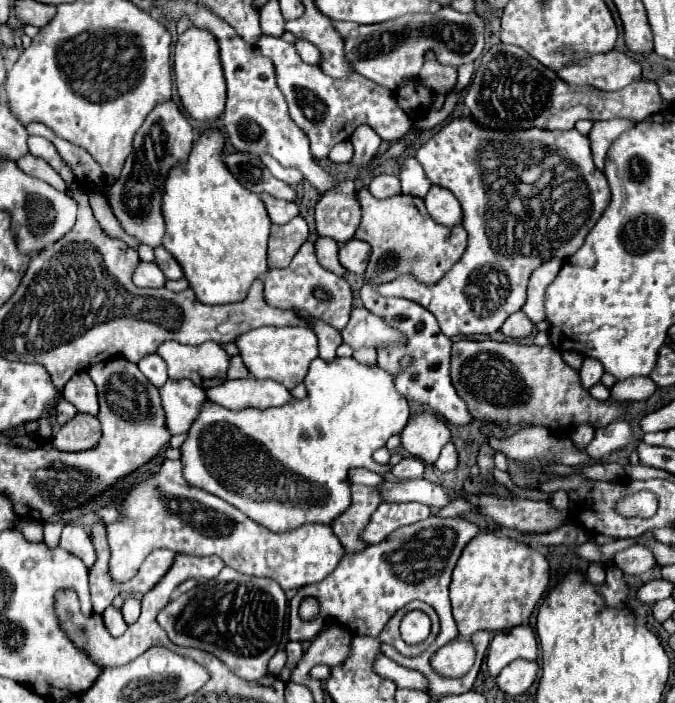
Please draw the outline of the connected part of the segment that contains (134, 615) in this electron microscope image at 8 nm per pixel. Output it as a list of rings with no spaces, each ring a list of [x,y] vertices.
[[[126,599],[124,607],[122,607],[122,615],[124,615],[124,621],[126,621],[128,625],[134,623],[134,621],[138,619],[138,615],[140,615],[140,601],[136,601],[136,599]]]

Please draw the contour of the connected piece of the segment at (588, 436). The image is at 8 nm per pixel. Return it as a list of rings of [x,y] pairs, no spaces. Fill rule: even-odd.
[[[578,425],[578,427],[572,429],[570,439],[574,441],[578,451],[584,451],[584,447],[592,441],[592,435],[594,435],[594,427],[590,427],[590,425]]]

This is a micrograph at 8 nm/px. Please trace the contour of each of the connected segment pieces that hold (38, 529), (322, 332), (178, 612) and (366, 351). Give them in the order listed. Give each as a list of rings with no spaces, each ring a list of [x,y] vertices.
[[[22,519],[20,523],[16,523],[16,529],[22,531],[22,535],[28,541],[40,541],[42,539],[42,523],[32,521],[32,519]]]
[[[318,323],[314,327],[316,335],[318,335],[318,351],[320,351],[320,357],[324,361],[330,361],[336,357],[336,347],[342,343],[342,337],[336,329],[330,329],[326,327],[326,323]]]
[[[224,567],[218,577],[172,599],[166,613],[158,615],[158,623],[176,645],[204,649],[216,655],[234,675],[258,681],[266,675],[268,661],[282,641],[286,605],[284,589],[274,579],[250,577]]]
[[[363,347],[362,349],[355,350],[353,357],[360,363],[375,366],[377,365],[377,354],[375,352],[375,349]]]

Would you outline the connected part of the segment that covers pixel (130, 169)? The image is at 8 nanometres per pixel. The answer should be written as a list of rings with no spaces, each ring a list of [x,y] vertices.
[[[172,101],[156,105],[152,113],[146,117],[146,121],[142,123],[140,131],[136,133],[132,143],[132,153],[128,155],[122,173],[118,181],[110,185],[108,201],[112,205],[114,217],[118,219],[120,227],[138,243],[150,245],[152,249],[162,245],[162,237],[166,231],[164,217],[162,217],[164,183],[168,171],[176,163],[188,159],[192,147],[194,147],[194,131]]]

